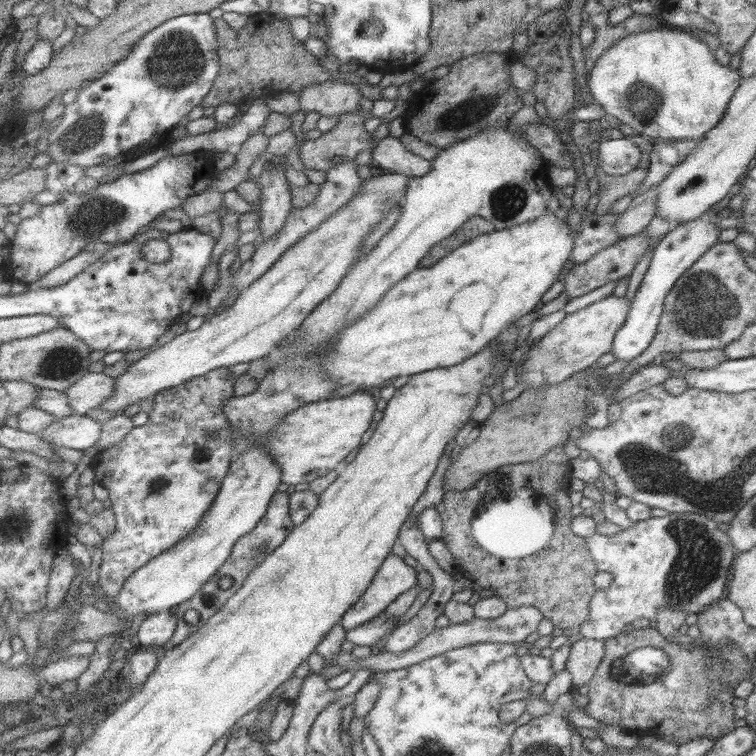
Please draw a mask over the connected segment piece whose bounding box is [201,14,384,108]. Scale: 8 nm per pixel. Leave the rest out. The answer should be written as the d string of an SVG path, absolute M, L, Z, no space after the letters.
M253 16L241 30L235 30L223 17L215 19L220 42L221 69L216 84L210 94L204 99L201 107L219 107L221 104L230 103L238 105L247 99L258 99L261 90L267 94L271 90L301 92L309 84L321 84L335 77L339 81L355 84L363 98L373 102L383 99L381 86L371 86L367 80L363 80L357 73L337 72L337 75L329 73L323 60L315 56L304 42L297 40L291 30L290 20L274 18L269 24L263 22L263 16Z

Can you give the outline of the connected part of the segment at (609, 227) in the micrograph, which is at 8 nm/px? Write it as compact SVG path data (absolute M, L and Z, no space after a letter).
M594 212L587 215L581 222L581 228L573 233L573 247L568 261L575 265L585 262L599 250L619 242L621 236L613 231L618 216L611 213L597 215Z

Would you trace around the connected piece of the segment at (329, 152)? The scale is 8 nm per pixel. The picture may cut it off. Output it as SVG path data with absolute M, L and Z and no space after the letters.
M359 114L339 117L337 126L317 140L308 140L299 150L299 159L305 167L328 172L329 169L352 162L363 151L373 152L378 143L371 141L365 128L365 119Z

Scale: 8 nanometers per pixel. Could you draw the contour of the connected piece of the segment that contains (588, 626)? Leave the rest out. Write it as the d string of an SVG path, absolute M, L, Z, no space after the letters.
M691 512L684 513L669 513L663 517L649 517L645 520L639 520L632 522L629 528L620 529L618 533L614 535L601 535L598 533L593 533L591 536L586 538L586 548L588 549L589 556L593 560L595 567L598 571L608 572L613 575L613 579L609 587L603 589L602 591L595 589L594 594L591 596L589 602L588 619L584 621L577 627L574 632L581 635L582 638L591 638L592 640L605 640L613 638L620 634L625 626L628 626L632 621L638 619L648 619L649 621L655 620L657 615L657 610L662 610L663 608L671 608L672 610L679 610L680 612L685 612L686 614L698 614L705 610L707 606L710 606L713 602L718 602L720 599L725 597L725 591L727 588L727 582L729 581L729 574L731 572L731 567L734 558L737 554L733 551L729 544L729 538L727 534L722 532L717 528L717 523L714 520L709 520L706 516L695 514Z

